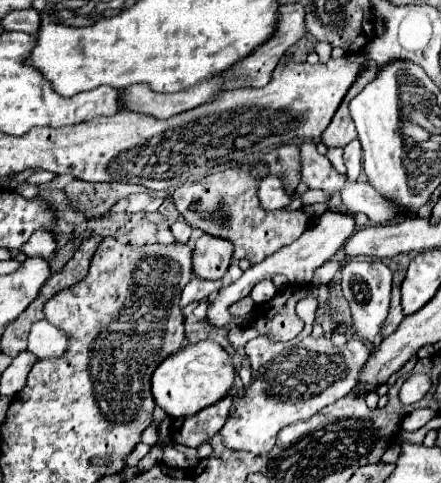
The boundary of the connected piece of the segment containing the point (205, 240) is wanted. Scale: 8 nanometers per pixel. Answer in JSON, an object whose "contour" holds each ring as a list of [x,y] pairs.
{"contour":[[[204,234],[194,246],[194,272],[204,280],[220,280],[232,262],[234,244],[212,234]]]}

